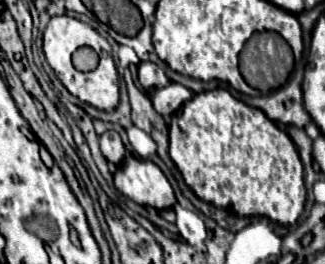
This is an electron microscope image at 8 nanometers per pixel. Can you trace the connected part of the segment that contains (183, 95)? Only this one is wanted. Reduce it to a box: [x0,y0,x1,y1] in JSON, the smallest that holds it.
[151,82,193,114]

